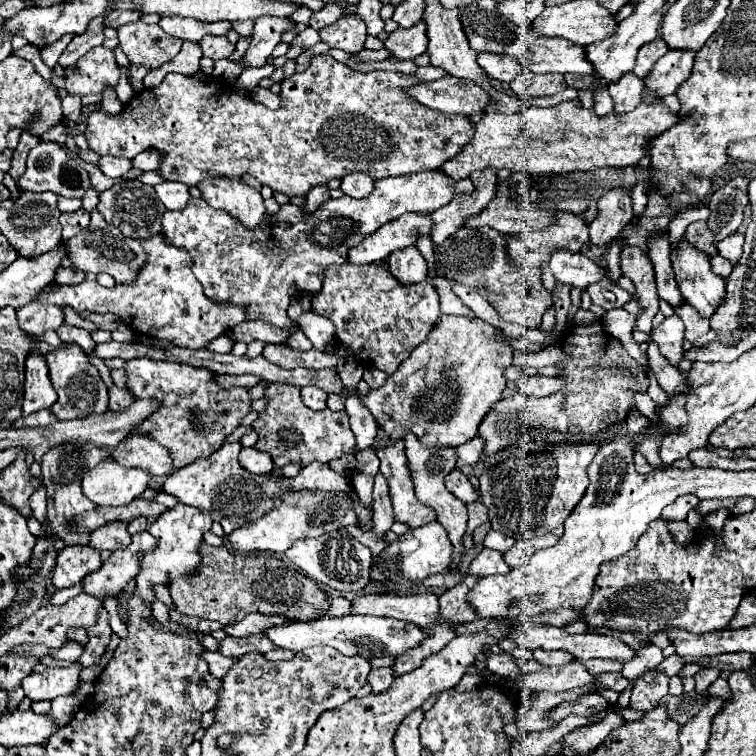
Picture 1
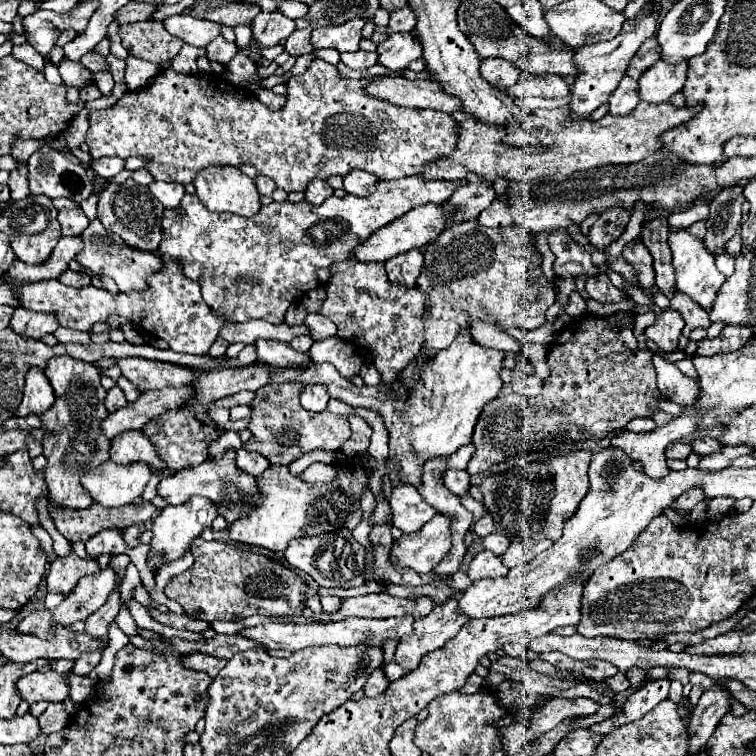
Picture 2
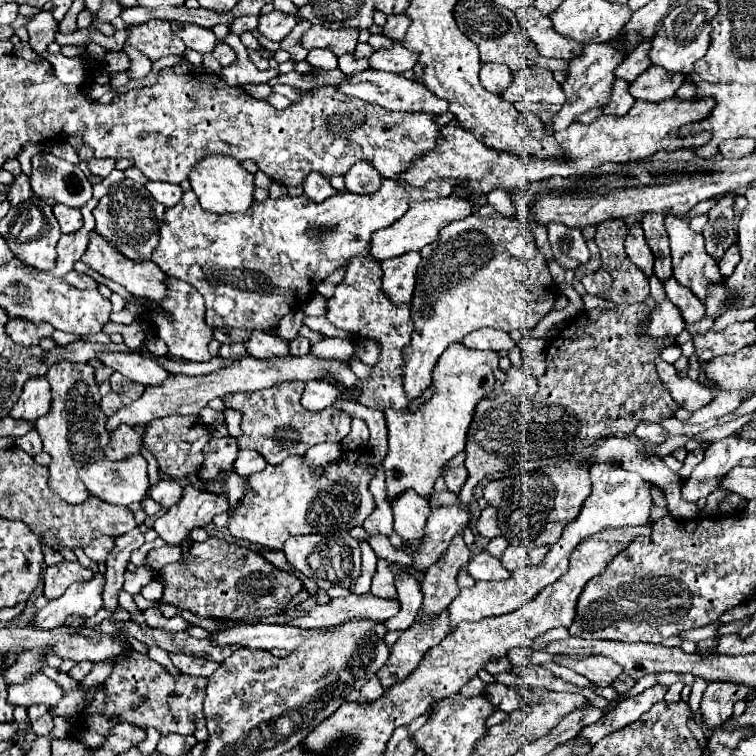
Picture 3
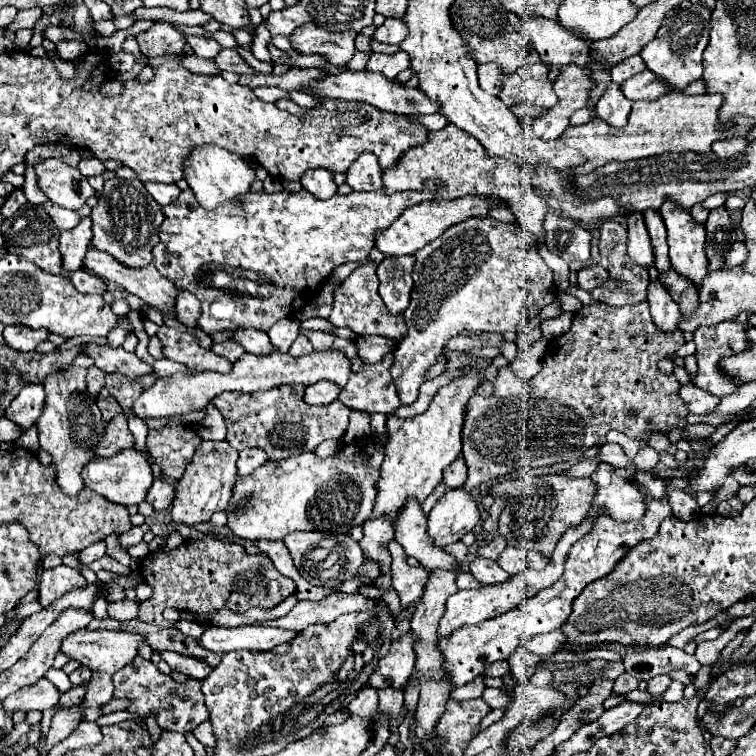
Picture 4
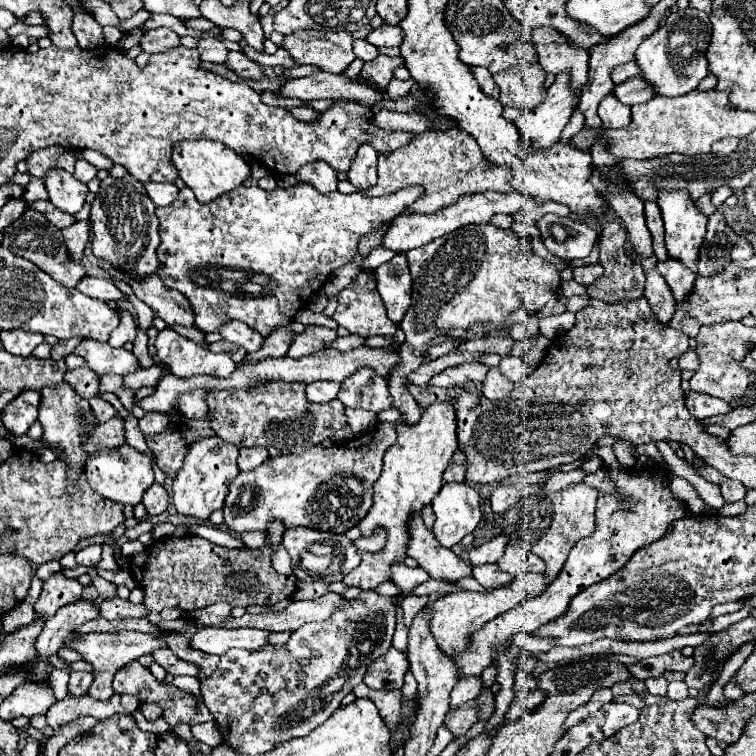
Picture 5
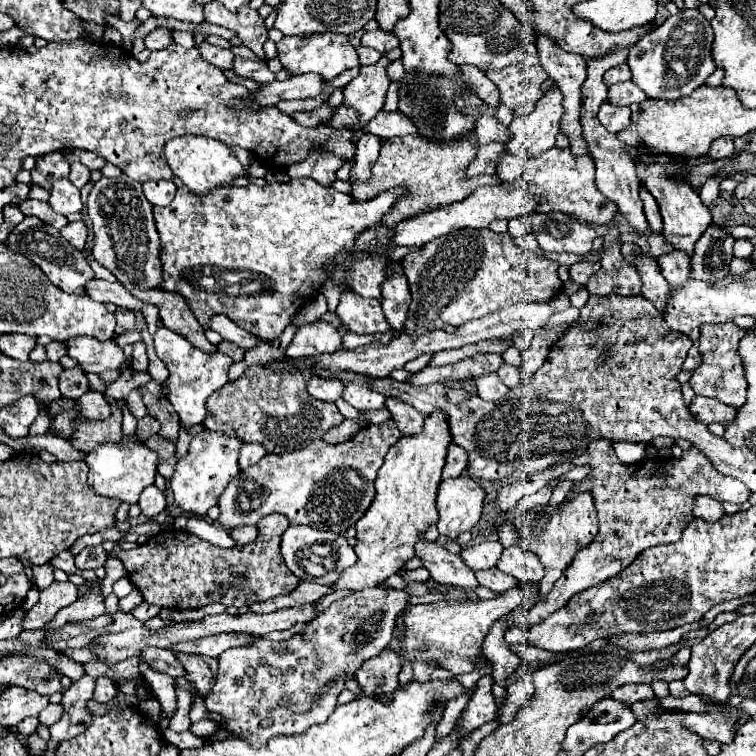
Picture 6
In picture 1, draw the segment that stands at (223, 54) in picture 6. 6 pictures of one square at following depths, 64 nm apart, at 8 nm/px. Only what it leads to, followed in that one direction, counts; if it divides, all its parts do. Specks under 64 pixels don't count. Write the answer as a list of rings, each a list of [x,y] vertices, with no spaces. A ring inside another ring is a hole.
[[[172,16],[172,18],[162,18],[160,28],[170,34],[176,36],[180,40],[190,40],[190,42],[200,42],[204,36],[208,34],[226,34],[232,24],[226,20],[220,22],[200,22],[200,20],[192,20],[192,18],[180,18],[180,16]]]

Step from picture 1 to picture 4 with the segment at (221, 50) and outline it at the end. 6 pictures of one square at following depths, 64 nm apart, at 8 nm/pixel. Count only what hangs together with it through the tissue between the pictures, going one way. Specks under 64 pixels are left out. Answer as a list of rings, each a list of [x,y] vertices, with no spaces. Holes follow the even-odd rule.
[[[222,50],[220,52],[220,58],[216,60],[216,64],[222,68],[222,70],[228,70],[228,72],[236,72],[236,74],[254,74],[254,70],[246,64],[246,60],[236,52],[236,50]]]

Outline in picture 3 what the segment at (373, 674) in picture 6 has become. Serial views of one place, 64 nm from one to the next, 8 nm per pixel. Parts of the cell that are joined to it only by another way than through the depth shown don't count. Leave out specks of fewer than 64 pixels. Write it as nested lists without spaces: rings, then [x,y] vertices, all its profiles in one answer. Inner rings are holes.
[[[448,612],[440,614],[432,622],[424,622],[424,626],[412,624],[398,642],[392,646],[390,656],[386,664],[376,672],[380,684],[384,688],[390,688],[396,682],[402,682],[410,672],[416,670],[420,660],[424,658],[424,652],[430,650],[430,646],[436,646],[452,628],[448,626]]]

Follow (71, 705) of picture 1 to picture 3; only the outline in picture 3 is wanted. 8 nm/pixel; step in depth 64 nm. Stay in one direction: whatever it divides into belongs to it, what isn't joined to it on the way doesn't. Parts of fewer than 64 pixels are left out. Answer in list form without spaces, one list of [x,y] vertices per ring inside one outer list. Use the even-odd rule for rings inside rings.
[[[44,714],[42,718],[38,718],[36,722],[32,722],[32,732],[36,736],[46,736],[54,726],[54,718],[50,714]]]

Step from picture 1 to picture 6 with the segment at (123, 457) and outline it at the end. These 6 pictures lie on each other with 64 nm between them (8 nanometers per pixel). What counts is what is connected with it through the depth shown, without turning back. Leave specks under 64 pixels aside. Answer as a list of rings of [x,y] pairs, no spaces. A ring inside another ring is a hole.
[[[110,404],[112,414],[106,420],[88,420],[76,418],[72,422],[72,436],[68,438],[70,446],[82,452],[92,450],[98,444],[120,442],[122,440],[122,410],[116,404]]]

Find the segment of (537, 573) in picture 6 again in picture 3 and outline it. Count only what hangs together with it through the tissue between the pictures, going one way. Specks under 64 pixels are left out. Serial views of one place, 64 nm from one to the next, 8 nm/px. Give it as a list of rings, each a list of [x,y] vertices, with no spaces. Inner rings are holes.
[[[508,546],[506,552],[500,556],[500,562],[510,572],[514,572],[514,570],[518,570],[522,566],[532,564],[532,560],[528,556],[528,550],[526,548],[520,548],[520,546]]]

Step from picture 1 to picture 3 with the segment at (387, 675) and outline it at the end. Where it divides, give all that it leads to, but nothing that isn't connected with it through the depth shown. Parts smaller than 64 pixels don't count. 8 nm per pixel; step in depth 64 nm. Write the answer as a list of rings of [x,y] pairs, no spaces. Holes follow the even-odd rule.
[[[374,676],[374,678],[370,678],[368,684],[360,690],[358,702],[360,702],[360,704],[364,704],[364,702],[374,702],[374,700],[378,700],[380,696],[382,696],[382,686],[380,686],[380,682],[376,682],[376,676]]]

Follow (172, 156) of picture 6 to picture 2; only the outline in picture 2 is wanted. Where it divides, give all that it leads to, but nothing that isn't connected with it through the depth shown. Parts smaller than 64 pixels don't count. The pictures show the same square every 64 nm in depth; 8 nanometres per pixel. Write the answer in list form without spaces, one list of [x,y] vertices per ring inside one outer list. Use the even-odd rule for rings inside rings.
[[[206,166],[192,184],[196,196],[210,212],[252,216],[262,206],[254,180],[234,166]]]

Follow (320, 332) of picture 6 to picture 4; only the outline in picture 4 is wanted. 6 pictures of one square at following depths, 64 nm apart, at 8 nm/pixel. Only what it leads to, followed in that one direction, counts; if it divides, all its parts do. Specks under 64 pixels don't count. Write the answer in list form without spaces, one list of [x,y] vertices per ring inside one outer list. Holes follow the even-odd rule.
[[[302,334],[294,340],[294,344],[292,344],[290,350],[288,350],[288,354],[294,356],[294,358],[298,358],[298,356],[306,356],[306,354],[310,354],[310,352],[314,352],[314,348],[312,348],[310,340],[308,340],[306,336],[302,336]]]

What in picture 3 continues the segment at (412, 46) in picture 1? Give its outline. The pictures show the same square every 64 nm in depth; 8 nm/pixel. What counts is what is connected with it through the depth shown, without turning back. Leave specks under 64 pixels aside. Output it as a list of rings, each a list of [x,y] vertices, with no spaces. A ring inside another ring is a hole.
[[[394,42],[394,48],[392,50],[376,50],[370,56],[368,64],[374,70],[384,70],[384,72],[400,74],[400,72],[406,72],[406,70],[412,70],[414,68],[416,54],[412,54],[410,50],[404,50],[402,44]]]

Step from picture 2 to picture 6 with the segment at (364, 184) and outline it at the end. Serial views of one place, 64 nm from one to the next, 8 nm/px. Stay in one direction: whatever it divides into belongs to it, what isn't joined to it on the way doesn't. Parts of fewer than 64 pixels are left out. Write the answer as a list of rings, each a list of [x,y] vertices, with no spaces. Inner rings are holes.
[[[366,132],[356,142],[356,164],[350,172],[350,178],[368,178],[368,170],[374,166],[380,150],[380,138]]]

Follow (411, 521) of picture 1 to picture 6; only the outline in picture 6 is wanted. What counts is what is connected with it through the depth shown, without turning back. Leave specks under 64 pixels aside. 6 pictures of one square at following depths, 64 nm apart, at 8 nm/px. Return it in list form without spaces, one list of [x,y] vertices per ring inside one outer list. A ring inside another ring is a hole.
[[[424,538],[416,544],[416,556],[424,560],[424,566],[430,570],[430,578],[434,578],[440,584],[462,588],[462,590],[474,590],[478,588],[476,576],[466,564],[460,560],[460,556],[450,554],[446,548],[442,548],[436,542],[426,542]]]

